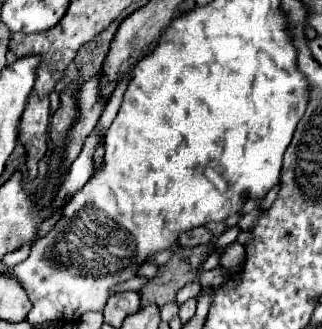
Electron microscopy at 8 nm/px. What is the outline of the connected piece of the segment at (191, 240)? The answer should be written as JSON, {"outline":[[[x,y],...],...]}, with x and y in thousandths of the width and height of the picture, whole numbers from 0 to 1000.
{"outline":[[[602,693],[584,705],[565,705],[553,717],[553,748],[615,748],[615,742],[646,742],[652,736],[652,705],[640,693]]]}

